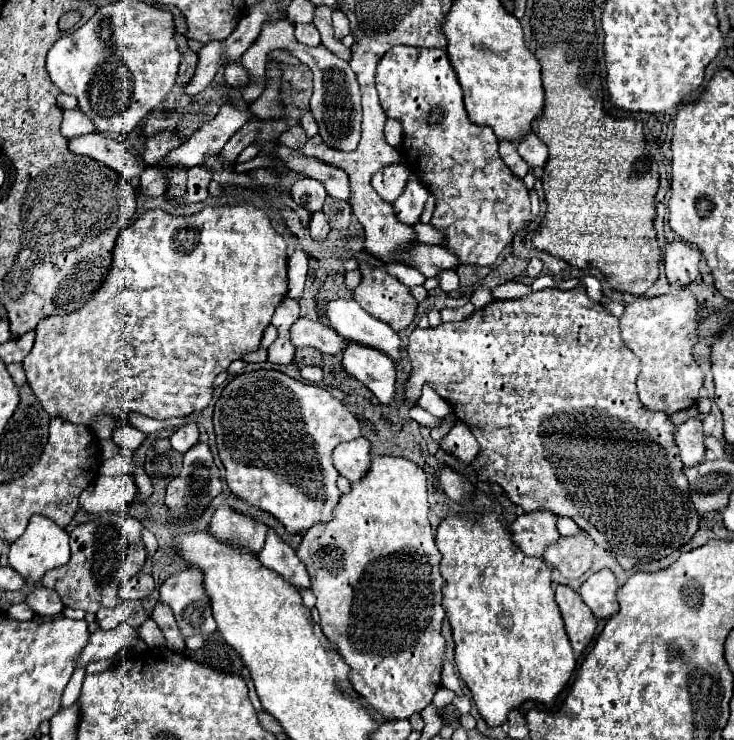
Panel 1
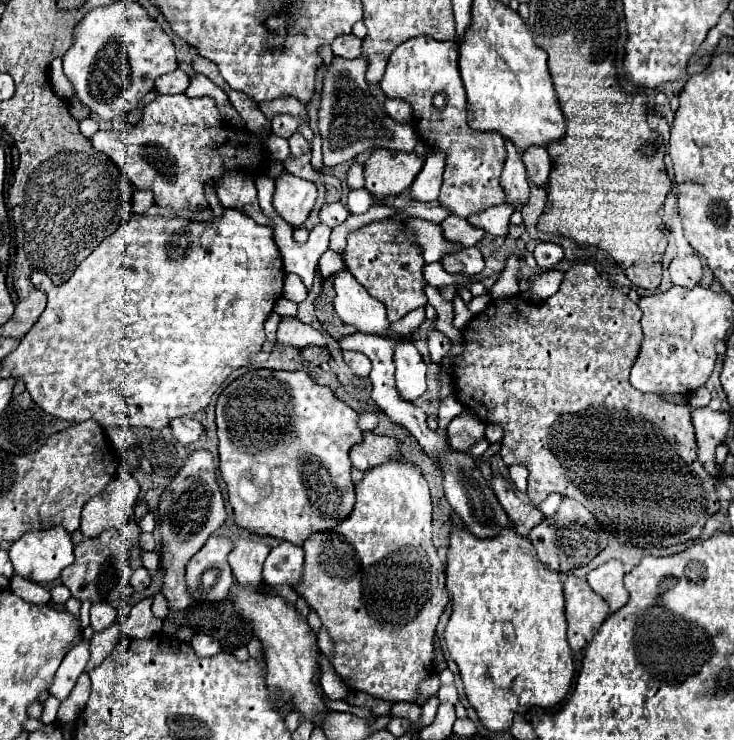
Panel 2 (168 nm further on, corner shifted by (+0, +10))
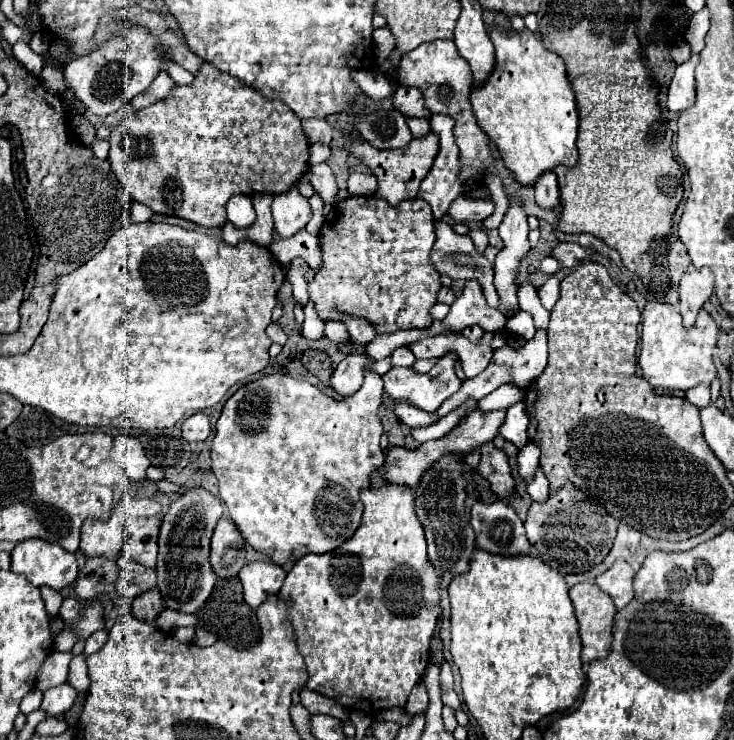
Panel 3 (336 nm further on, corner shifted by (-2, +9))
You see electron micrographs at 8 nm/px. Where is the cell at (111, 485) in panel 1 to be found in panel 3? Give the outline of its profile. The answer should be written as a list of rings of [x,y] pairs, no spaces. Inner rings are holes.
[[[124,497],[108,521],[94,521],[94,519],[84,521],[80,551],[86,557],[104,557],[112,561],[120,557],[122,547],[126,543],[124,519],[126,519],[128,505],[130,499]]]

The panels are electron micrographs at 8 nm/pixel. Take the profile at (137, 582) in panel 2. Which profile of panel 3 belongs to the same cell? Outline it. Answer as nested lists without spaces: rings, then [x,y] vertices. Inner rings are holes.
[[[152,589],[152,591],[146,591],[144,595],[136,597],[132,613],[140,621],[154,621],[162,609],[164,609],[164,605],[162,605],[160,593],[158,593],[158,589]]]

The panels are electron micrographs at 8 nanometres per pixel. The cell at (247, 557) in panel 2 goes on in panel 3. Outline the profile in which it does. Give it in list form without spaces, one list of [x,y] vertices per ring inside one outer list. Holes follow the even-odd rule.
[[[254,561],[246,563],[238,575],[244,585],[244,601],[250,605],[250,609],[256,611],[270,595],[280,591],[286,571],[274,563]]]

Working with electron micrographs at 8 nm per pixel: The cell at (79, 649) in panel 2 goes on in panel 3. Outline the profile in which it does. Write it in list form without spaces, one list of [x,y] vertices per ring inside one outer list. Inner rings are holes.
[[[68,683],[52,687],[52,689],[46,689],[44,691],[44,699],[42,699],[38,709],[44,711],[48,717],[56,717],[60,713],[66,713],[72,707],[76,695],[78,693]]]

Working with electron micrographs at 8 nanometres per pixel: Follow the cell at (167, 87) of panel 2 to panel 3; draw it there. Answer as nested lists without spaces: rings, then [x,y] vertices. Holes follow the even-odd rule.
[[[160,73],[146,91],[142,91],[138,97],[134,97],[130,103],[132,107],[138,111],[142,107],[148,107],[152,105],[154,101],[160,101],[164,99],[166,95],[170,95],[170,89],[174,89],[174,81],[170,81],[170,77],[166,73]]]

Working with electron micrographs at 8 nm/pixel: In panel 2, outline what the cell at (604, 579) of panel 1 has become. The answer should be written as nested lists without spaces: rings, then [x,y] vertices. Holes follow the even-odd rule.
[[[610,560],[590,570],[586,576],[594,592],[606,600],[606,604],[610,606],[610,612],[620,610],[628,602],[628,592],[622,584],[622,578],[624,578],[624,566],[620,560]]]

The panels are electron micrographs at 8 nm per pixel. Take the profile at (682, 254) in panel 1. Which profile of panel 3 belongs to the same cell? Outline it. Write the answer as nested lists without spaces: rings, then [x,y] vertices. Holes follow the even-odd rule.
[[[690,269],[680,281],[680,315],[684,329],[694,327],[698,311],[714,295],[714,273],[706,269]]]

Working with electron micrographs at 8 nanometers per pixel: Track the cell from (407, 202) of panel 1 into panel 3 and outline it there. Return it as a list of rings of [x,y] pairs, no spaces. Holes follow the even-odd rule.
[[[458,197],[456,201],[452,201],[450,205],[450,217],[454,221],[462,221],[462,223],[482,223],[484,219],[488,219],[494,213],[494,201],[492,199],[470,199],[470,197]]]

